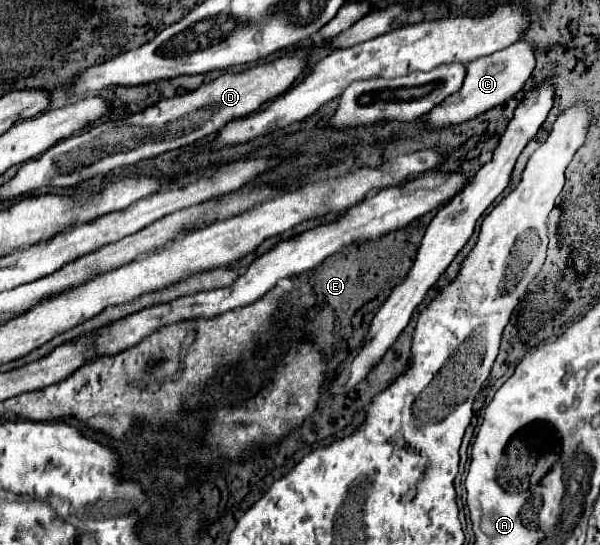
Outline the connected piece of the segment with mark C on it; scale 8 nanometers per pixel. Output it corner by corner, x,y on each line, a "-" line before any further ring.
515,42
513,46
509,46
505,50
499,50
485,58
477,58
477,60
469,62
463,88
423,116
425,128
441,130
447,126
455,126
455,124
467,122
467,120
491,110
493,106
499,106
501,102
509,100
523,88
523,84
531,76
533,68
535,68
535,52
529,46
529,42

